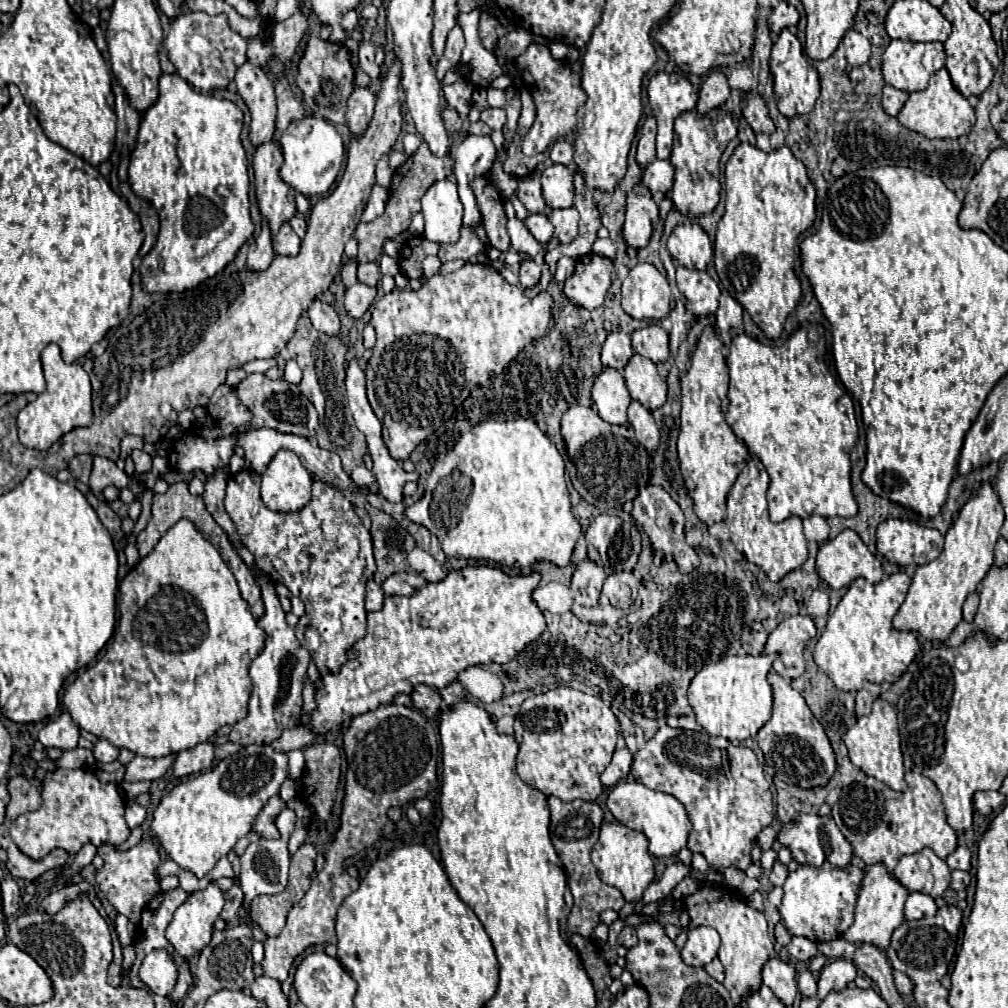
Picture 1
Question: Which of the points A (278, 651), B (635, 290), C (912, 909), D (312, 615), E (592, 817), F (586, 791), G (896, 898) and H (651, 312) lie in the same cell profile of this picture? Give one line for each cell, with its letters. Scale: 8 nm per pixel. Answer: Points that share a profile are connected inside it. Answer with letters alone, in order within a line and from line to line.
A
B H
C
D
E
F
G

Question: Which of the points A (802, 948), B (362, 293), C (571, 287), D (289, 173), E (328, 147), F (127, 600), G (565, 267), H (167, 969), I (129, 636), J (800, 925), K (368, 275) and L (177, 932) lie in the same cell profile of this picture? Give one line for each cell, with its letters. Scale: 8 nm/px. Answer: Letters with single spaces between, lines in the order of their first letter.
A
B
C
D E
F I
G
H
J
K
L

